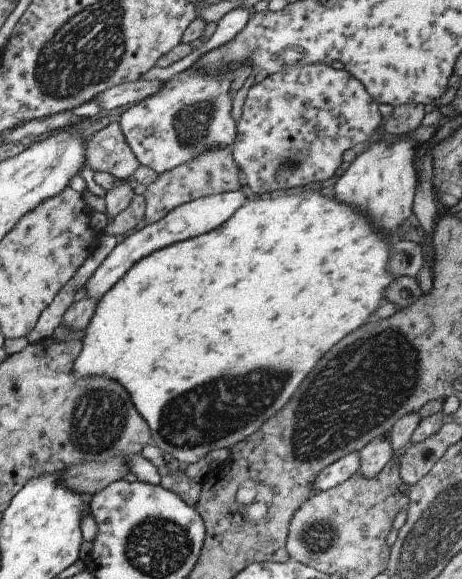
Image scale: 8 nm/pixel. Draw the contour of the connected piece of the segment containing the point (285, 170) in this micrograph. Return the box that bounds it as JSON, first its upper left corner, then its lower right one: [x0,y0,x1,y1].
[230,63,382,194]

